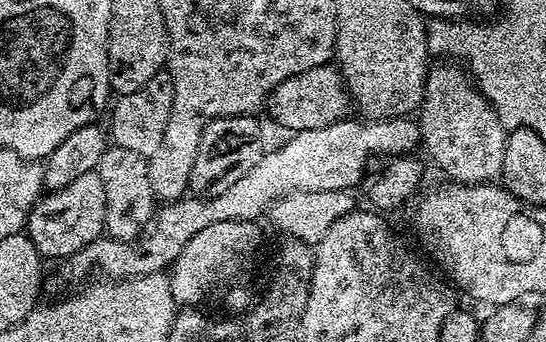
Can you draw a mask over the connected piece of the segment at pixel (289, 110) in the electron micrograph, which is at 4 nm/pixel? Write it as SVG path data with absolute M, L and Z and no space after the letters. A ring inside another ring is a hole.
M333 65L308 68L308 72L300 72L296 76L288 76L278 87L270 93L268 111L286 129L286 132L299 130L315 130L324 128L333 122L343 121L347 117L346 109L351 109L350 93L346 91L346 84L341 74ZM330 81L334 86L326 86Z

